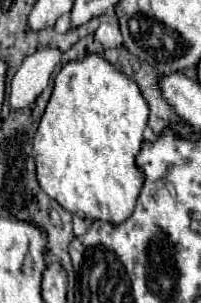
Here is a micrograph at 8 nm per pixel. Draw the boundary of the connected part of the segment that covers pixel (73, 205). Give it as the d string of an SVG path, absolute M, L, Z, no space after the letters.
M97 54L83 60L67 62L55 78L53 94L41 116L33 148L37 164L37 180L49 198L57 200L67 212L85 220L103 220L121 224L131 216L143 186L143 172L135 166L135 158L143 144L143 130L147 128L149 108L139 92L139 86L119 72L113 64Z

